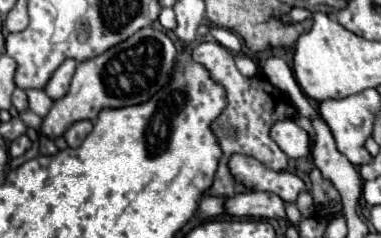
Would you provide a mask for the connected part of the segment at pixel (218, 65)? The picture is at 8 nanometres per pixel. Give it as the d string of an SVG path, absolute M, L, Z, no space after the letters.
M201 42L199 46L193 46L191 50L191 58L193 62L201 64L203 68L209 70L209 76L225 90L227 96L227 106L221 112L221 116L211 124L213 134L217 136L217 142L221 146L221 158L219 158L219 168L215 172L215 180L211 184L211 188L205 192L205 196L235 196L237 192L249 192L245 190L241 184L237 184L227 168L227 160L233 152L241 152L247 156L257 158L259 162L263 162L267 168L275 170L275 172L283 172L287 170L287 156L279 150L279 146L269 138L269 128L277 122L277 120L287 120L287 118L295 118L297 110L295 106L289 102L287 94L283 94L281 90L277 90L267 76L257 74L253 78L245 78L237 66L233 56L217 42Z

